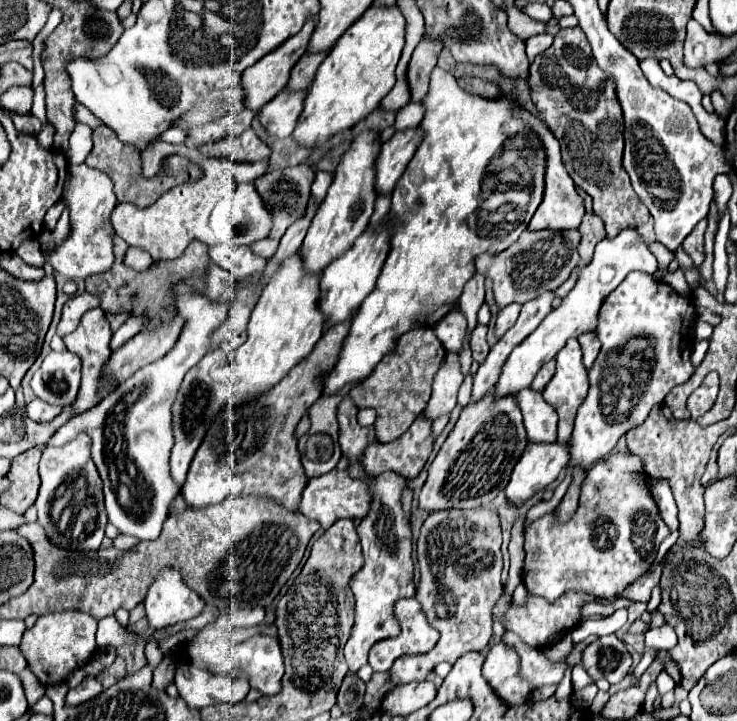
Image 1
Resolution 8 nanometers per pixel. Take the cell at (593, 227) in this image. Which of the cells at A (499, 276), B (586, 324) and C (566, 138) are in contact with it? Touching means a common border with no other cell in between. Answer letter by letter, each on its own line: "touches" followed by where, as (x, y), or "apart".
A: touches (577, 246)
B: touches (593, 250)
C: touches (602, 221)

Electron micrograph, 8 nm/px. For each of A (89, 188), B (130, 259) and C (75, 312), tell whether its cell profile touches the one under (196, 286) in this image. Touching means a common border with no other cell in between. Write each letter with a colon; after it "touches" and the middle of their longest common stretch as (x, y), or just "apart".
A: touches (112, 265)
B: touches (129, 266)
C: touches (98, 298)

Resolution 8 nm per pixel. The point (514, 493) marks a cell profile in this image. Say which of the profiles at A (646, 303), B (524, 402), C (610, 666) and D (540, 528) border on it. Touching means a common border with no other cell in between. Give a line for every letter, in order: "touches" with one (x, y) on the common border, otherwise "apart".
A: touches (568, 455)
B: touches (542, 442)
C: apart
D: apart

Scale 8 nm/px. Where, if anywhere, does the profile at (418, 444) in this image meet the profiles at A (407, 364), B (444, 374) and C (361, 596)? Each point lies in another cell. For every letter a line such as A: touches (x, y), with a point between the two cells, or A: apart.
A: touches (402, 433)
B: touches (426, 418)
C: touches (389, 470)

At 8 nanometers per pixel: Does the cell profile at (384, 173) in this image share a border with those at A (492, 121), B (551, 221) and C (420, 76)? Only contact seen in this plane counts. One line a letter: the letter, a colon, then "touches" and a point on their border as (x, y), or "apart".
A: touches (409, 160)
B: apart
C: apart

